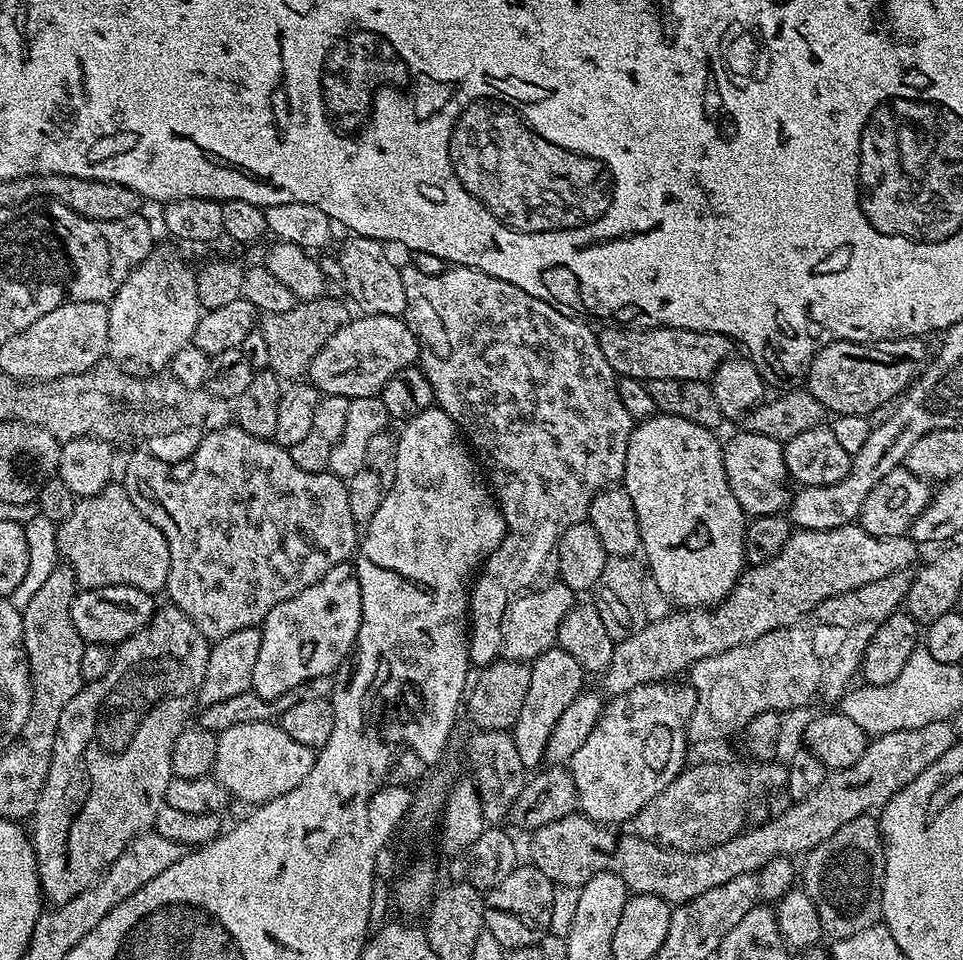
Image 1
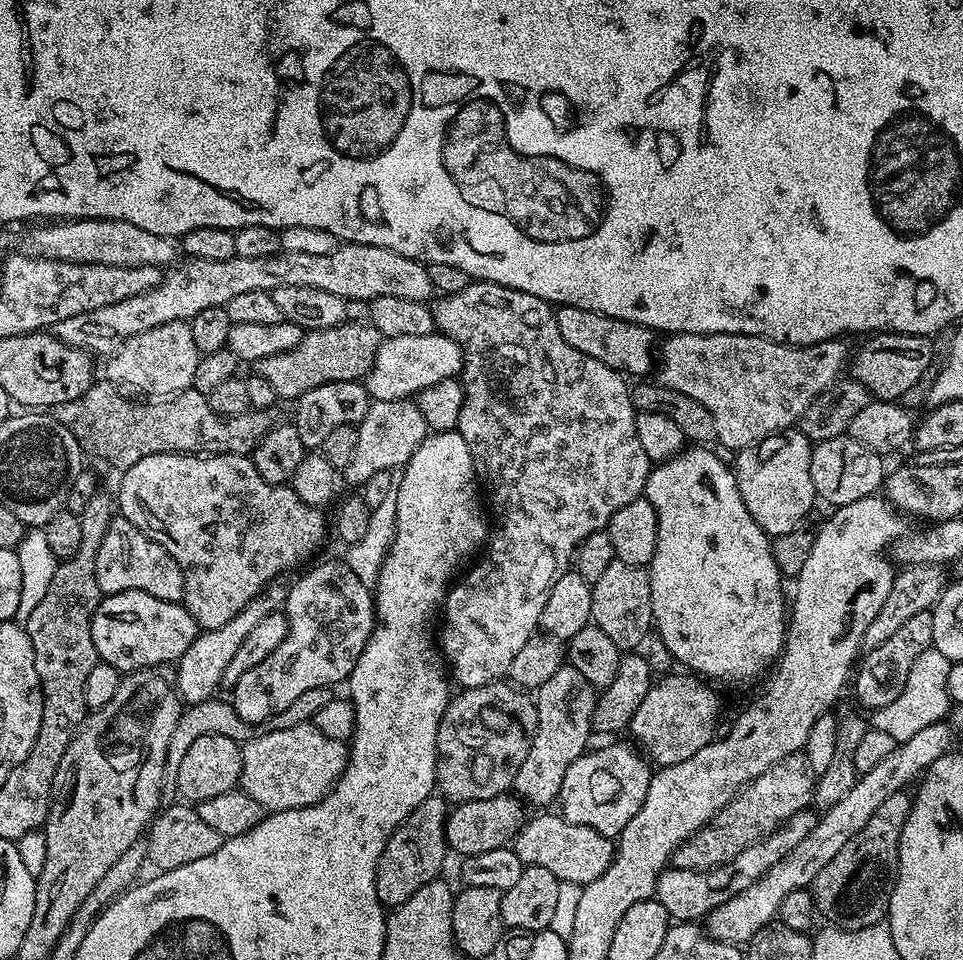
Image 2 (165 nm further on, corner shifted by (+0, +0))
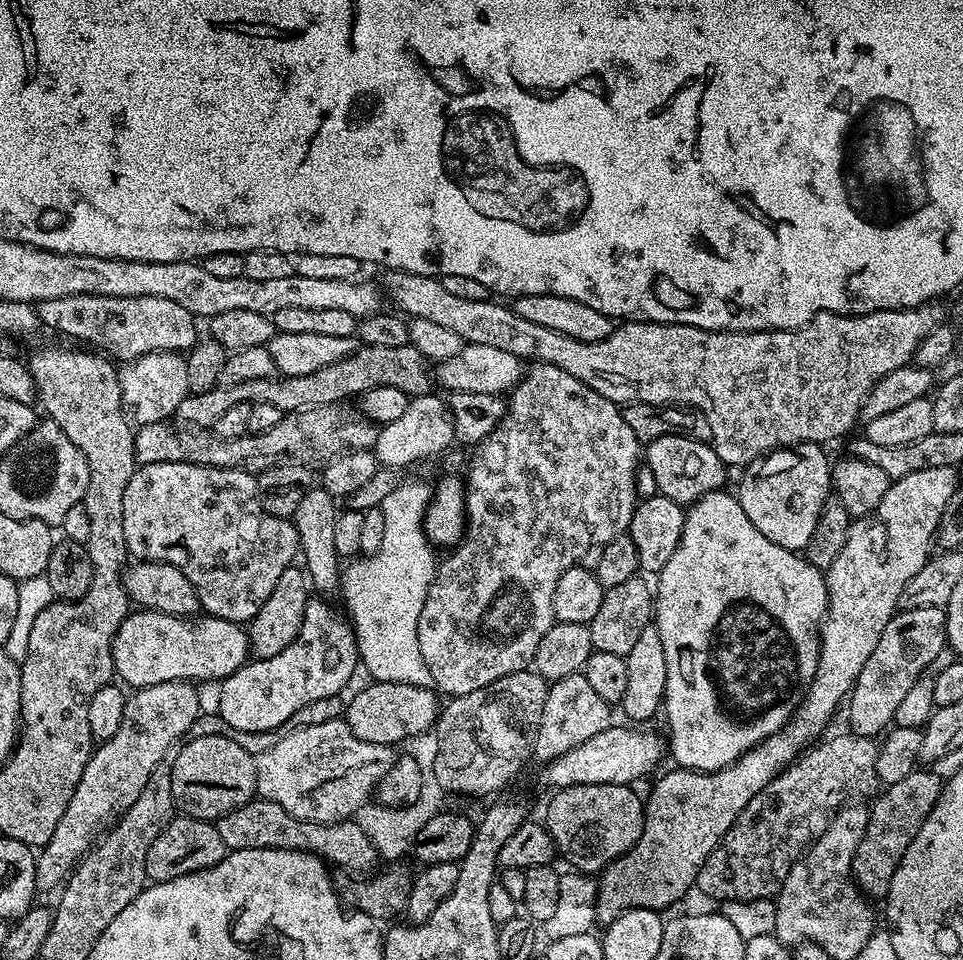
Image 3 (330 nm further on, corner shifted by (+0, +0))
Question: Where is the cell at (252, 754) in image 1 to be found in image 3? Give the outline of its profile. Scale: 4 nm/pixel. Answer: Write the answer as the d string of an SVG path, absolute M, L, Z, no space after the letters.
M342 718L321 722L319 726L302 726L256 757L256 796L278 802L282 810L294 814L294 818L299 820L309 820L315 824L336 824L339 820L350 820L360 807L373 799L384 776L396 765L398 756L392 752L395 751L387 744L362 742L362 738L355 736Z

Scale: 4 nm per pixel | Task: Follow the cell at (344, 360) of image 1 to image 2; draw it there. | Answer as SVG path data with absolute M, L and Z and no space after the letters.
M439 332L415 334L408 336L381 339L380 349L372 363L372 369L366 377L366 387L372 400L407 400L415 397L416 393L426 390L426 386L434 386L434 382L442 382L459 377L464 366L464 352L449 336L441 336Z

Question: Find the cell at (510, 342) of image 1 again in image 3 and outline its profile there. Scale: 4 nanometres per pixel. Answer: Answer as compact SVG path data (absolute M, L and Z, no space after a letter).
M536 362L529 368L532 369L529 372L527 369L521 375L520 381L507 397L502 422L498 422L495 430L475 445L473 452L476 453L472 456L472 465L466 475L464 539L449 551L452 553L445 560L443 557L439 561L436 577L422 606L422 618L418 618L418 650L422 650L422 658L426 658L426 670L430 670L433 685L448 698L482 690L482 686L490 686L490 682L498 682L506 674L525 671L531 665L538 642L542 642L546 630L550 630L556 620L554 586L558 586L558 578L562 578L566 570L577 567L591 548L599 550L606 542L625 535L638 503L636 474L642 464L642 442L634 430L626 426L626 418L622 418L620 413L621 405L610 402L610 398L602 398L598 390L590 390L586 382L578 382L578 378L566 374L566 370L560 370L558 366Z

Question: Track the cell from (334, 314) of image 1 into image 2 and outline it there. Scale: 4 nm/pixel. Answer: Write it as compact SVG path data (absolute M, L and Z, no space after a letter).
M345 322L317 332L305 331L302 342L294 350L274 354L270 358L255 361L255 375L266 378L274 386L277 397L284 396L289 402L295 401L306 390L322 386L326 382L339 380L360 380L367 377L372 369L376 352L380 349L381 335L372 323Z

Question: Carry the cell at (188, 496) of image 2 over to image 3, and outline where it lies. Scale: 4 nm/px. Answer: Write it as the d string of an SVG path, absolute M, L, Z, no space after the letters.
M182 462L139 465L126 485L126 498L122 498L122 530L126 530L126 546L136 560L160 560L182 570L207 615L239 625L262 610L270 590L278 586L284 571L293 567L292 559L297 559L300 550L295 523L266 514L256 497L256 476L237 468L207 468Z

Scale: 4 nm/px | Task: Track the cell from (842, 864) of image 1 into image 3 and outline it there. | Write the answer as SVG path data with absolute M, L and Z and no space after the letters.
M917 770L887 785L884 793L870 804L866 834L862 834L862 842L858 842L852 863L852 875L865 896L887 897L890 882L894 882L894 870L898 870L906 850L910 850L910 842L914 842L918 830L922 830L922 822L926 822L930 810L934 810L944 786L945 781L940 780L938 774Z

